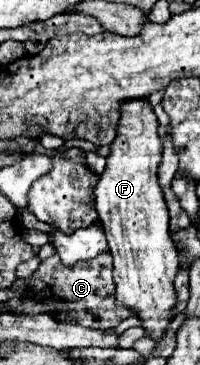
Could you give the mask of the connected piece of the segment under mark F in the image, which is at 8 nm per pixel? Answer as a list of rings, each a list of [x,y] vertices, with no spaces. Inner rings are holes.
[[[147,98],[127,100],[121,104],[119,112],[117,136],[109,146],[111,152],[107,156],[107,166],[95,188],[95,208],[103,222],[109,252],[113,256],[117,286],[115,302],[117,306],[133,308],[145,334],[159,340],[175,318],[173,308],[177,304],[177,294],[173,280],[179,272],[177,248],[169,234],[169,212],[157,176],[161,164],[159,122]]]

